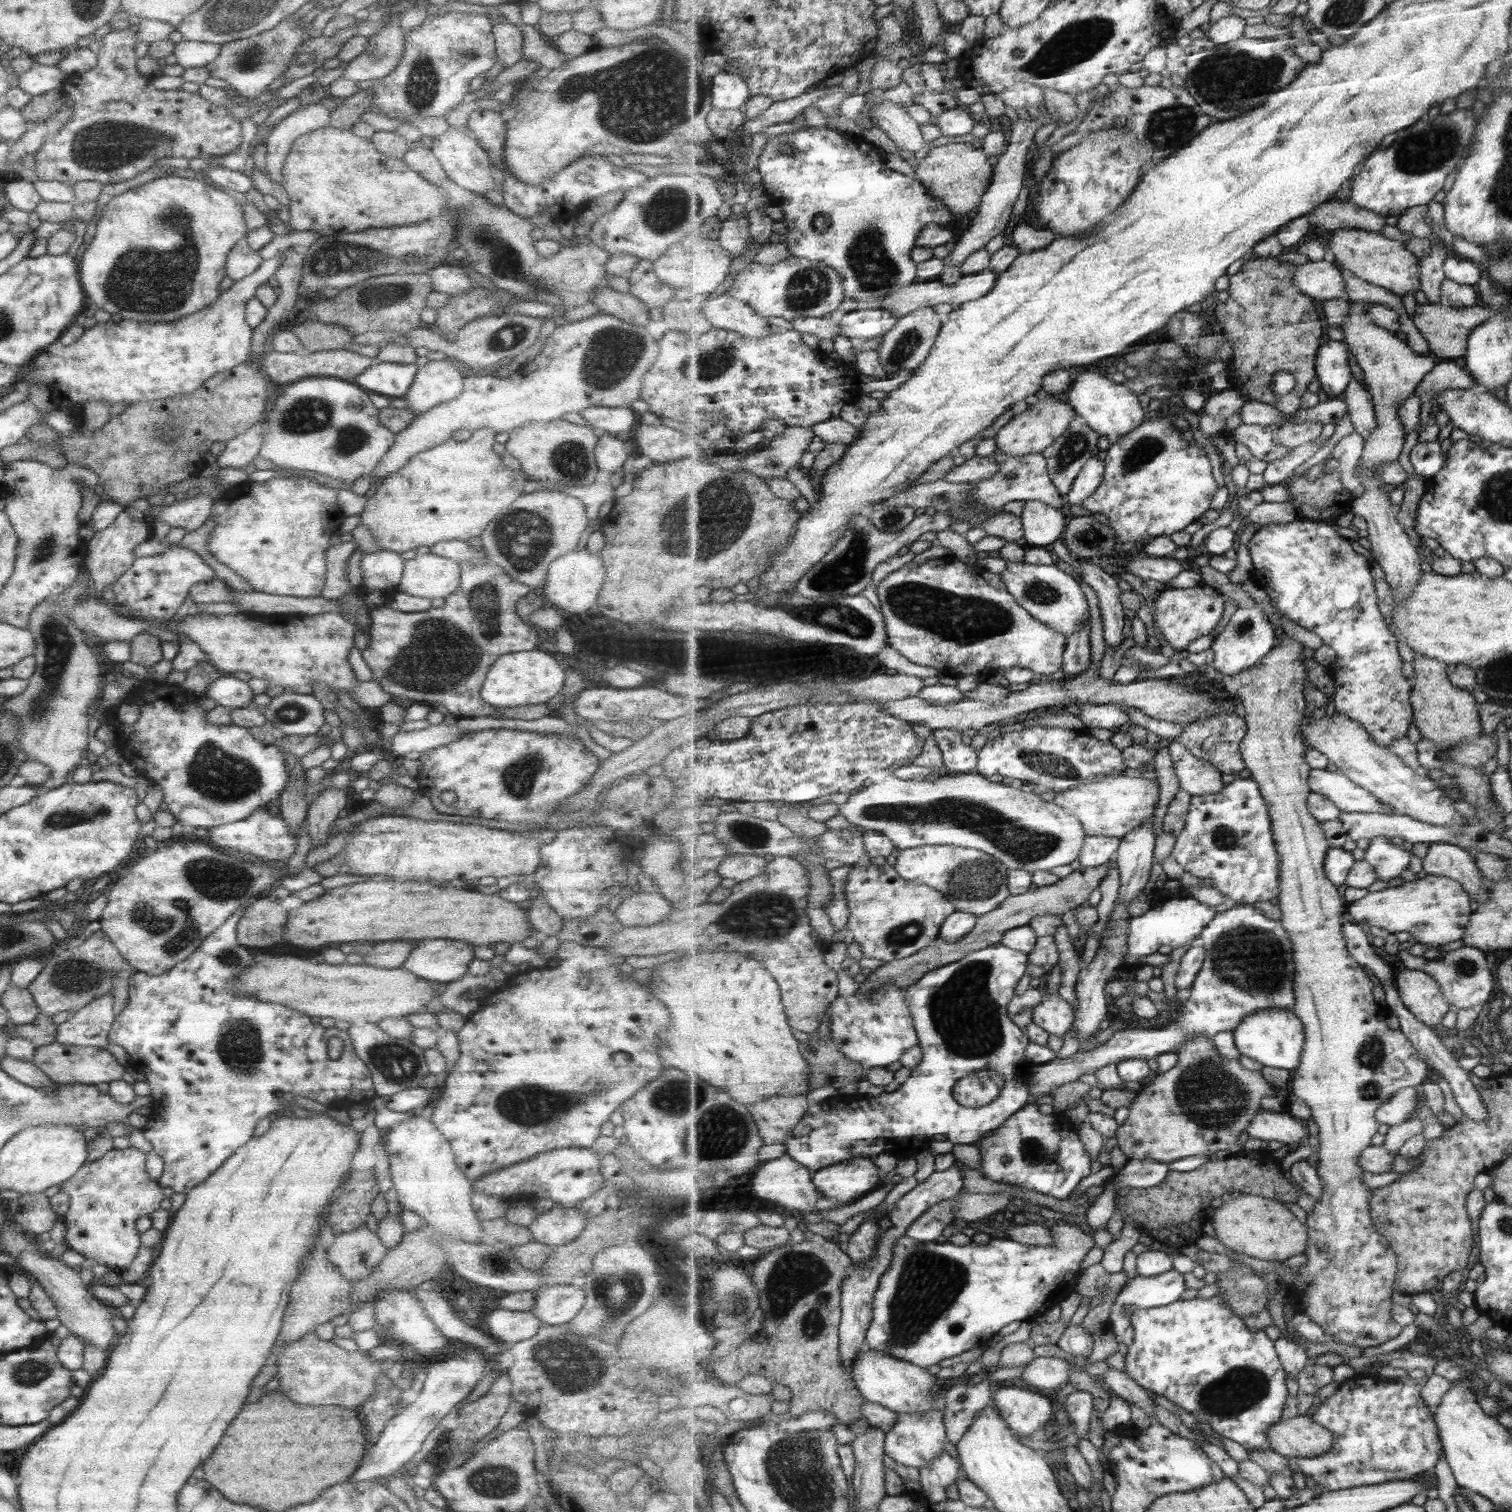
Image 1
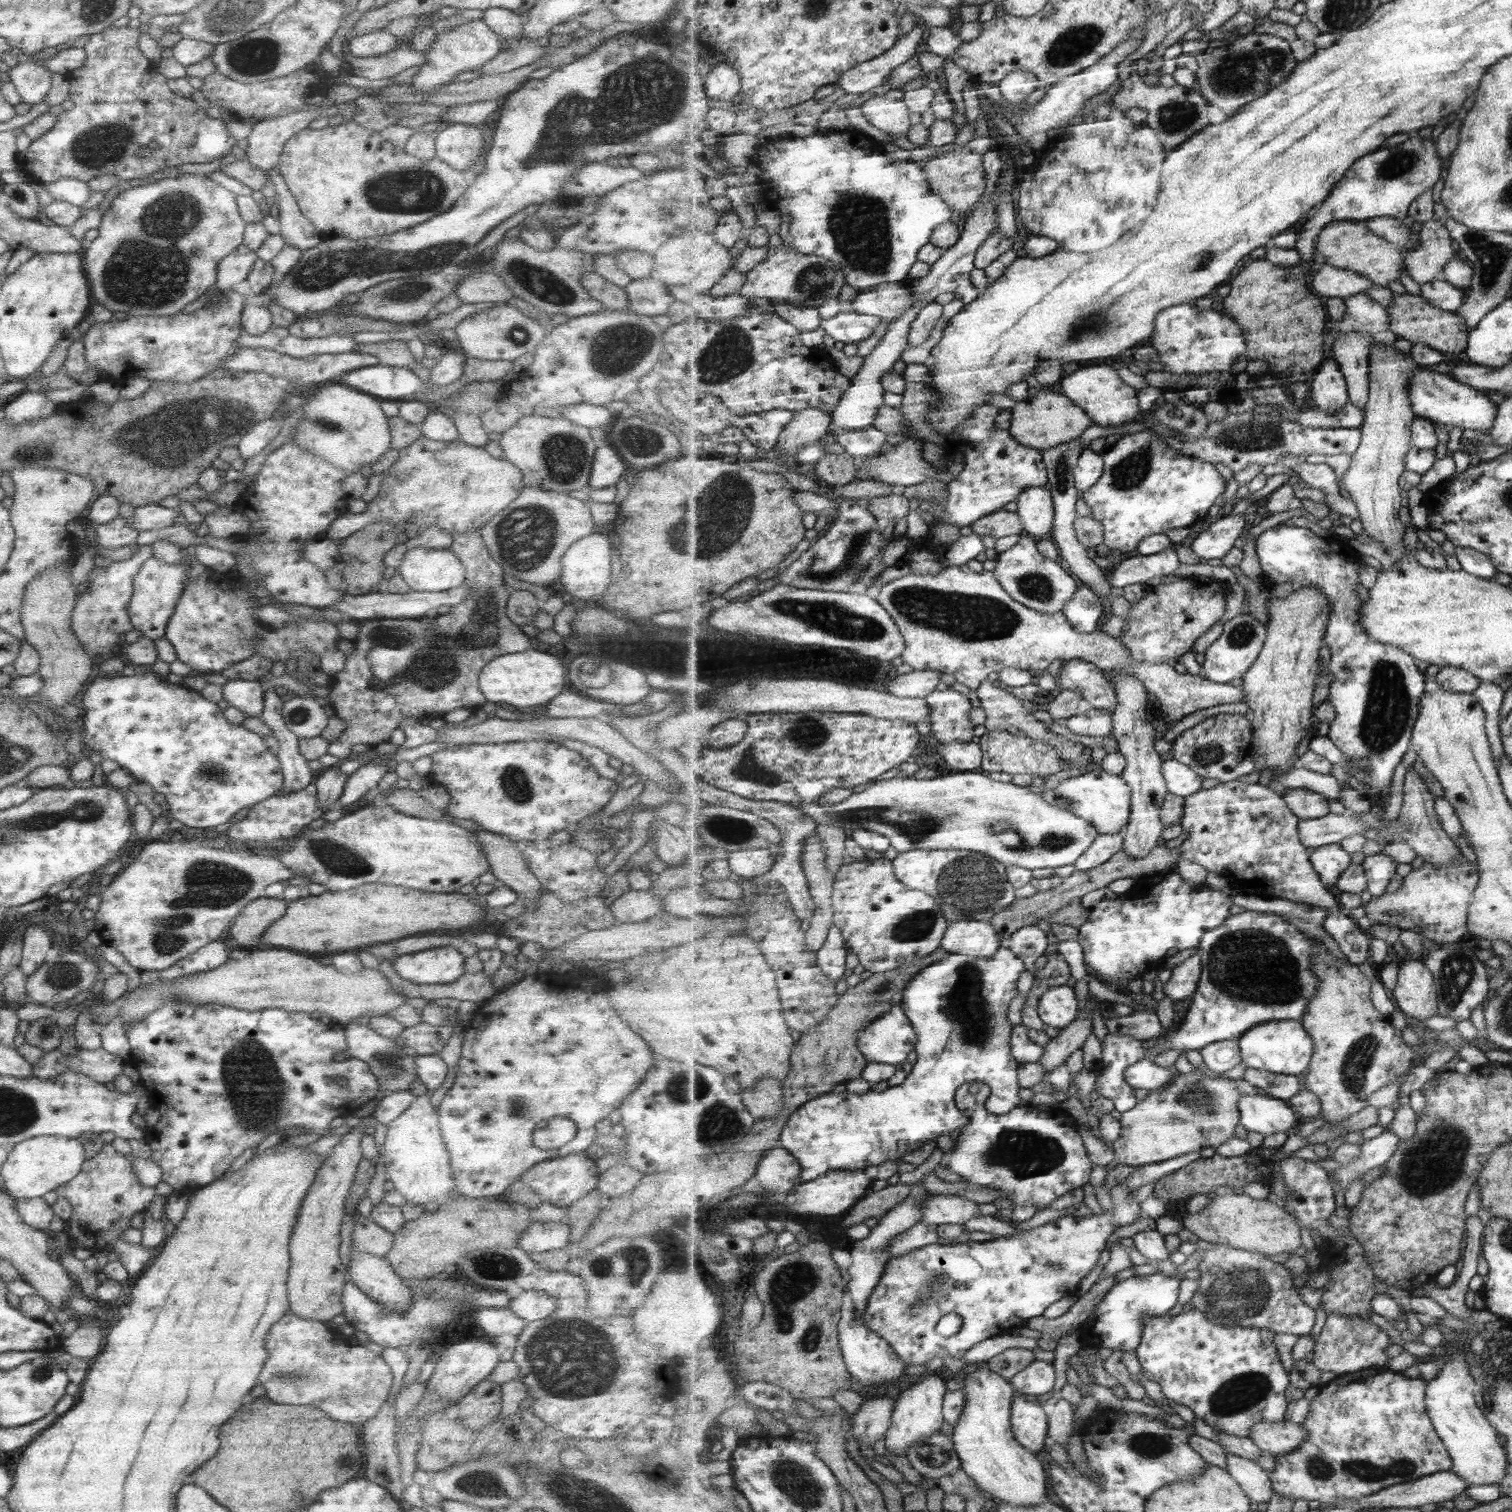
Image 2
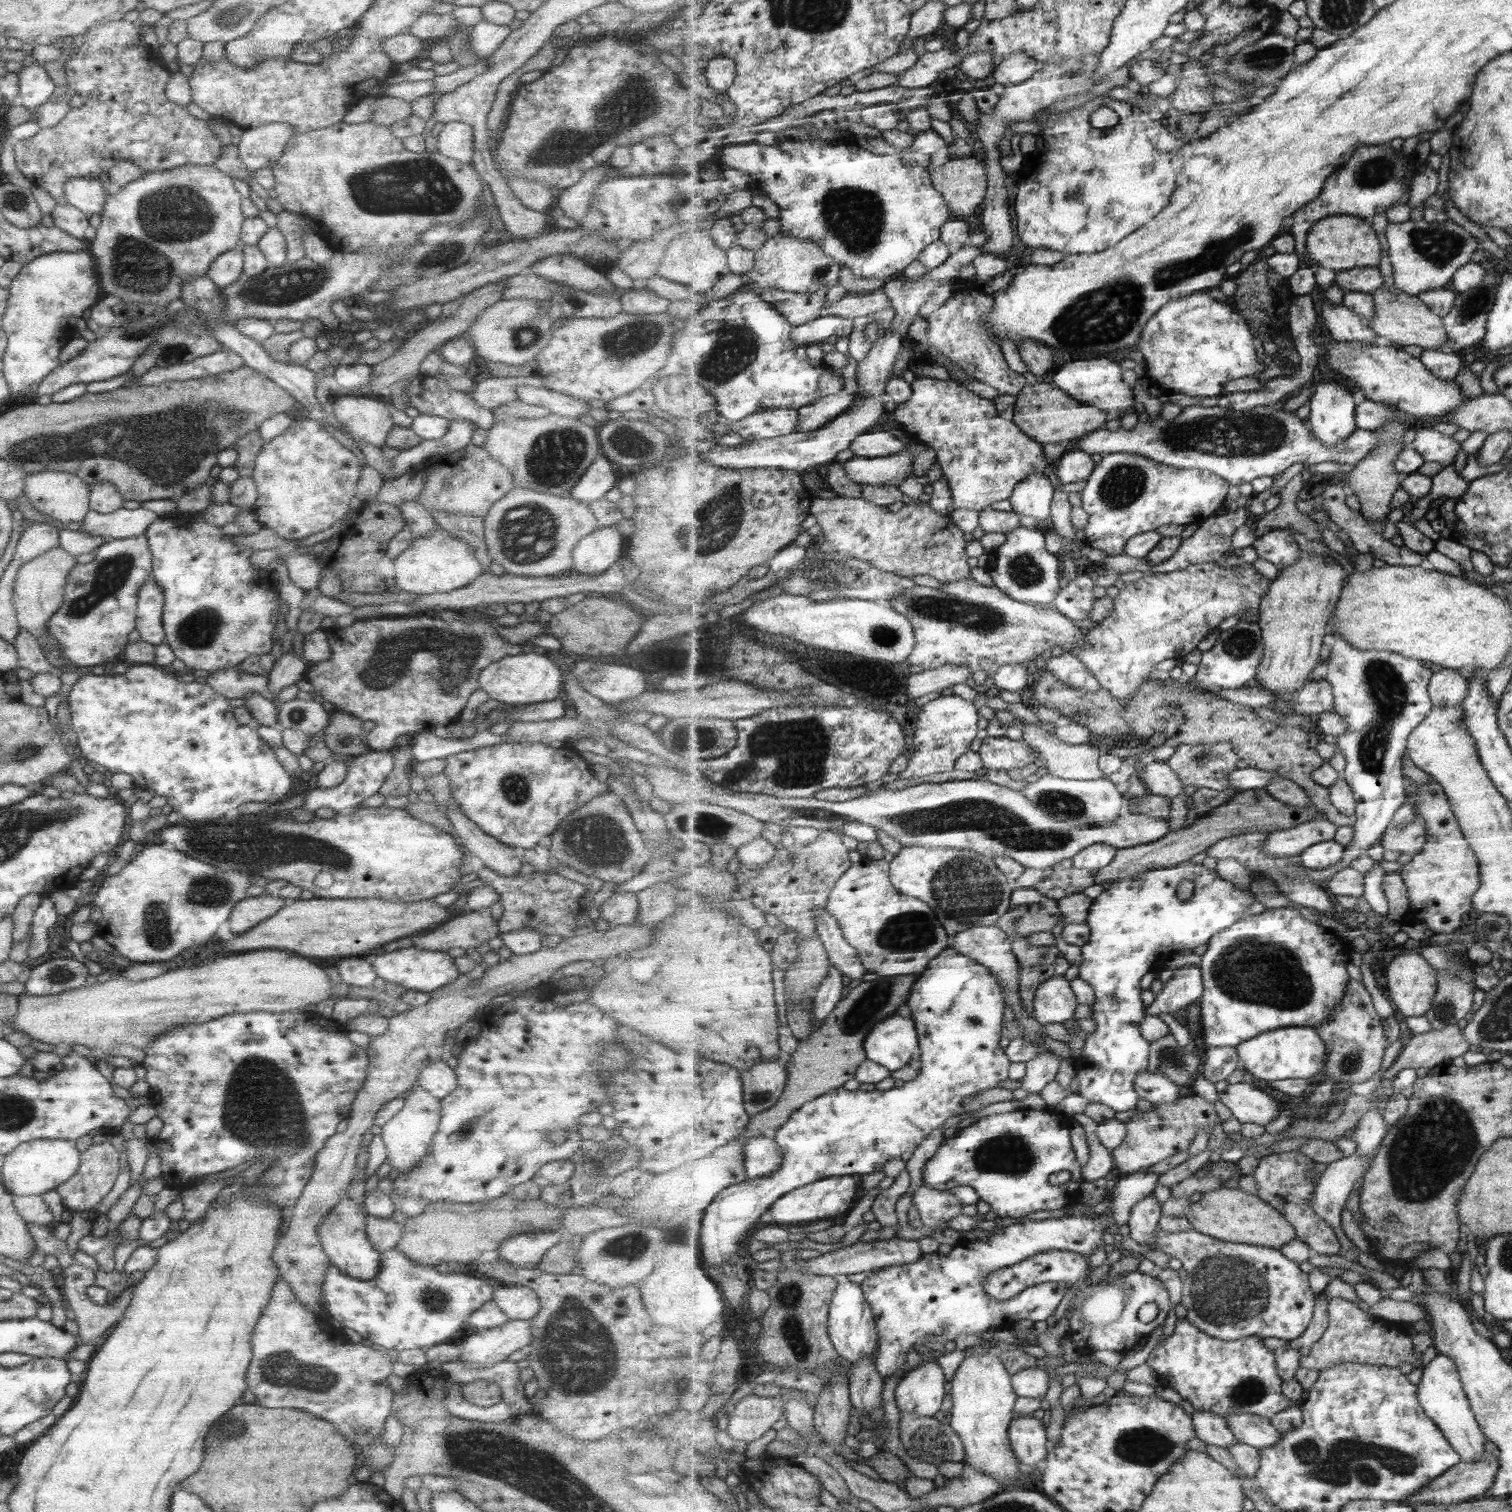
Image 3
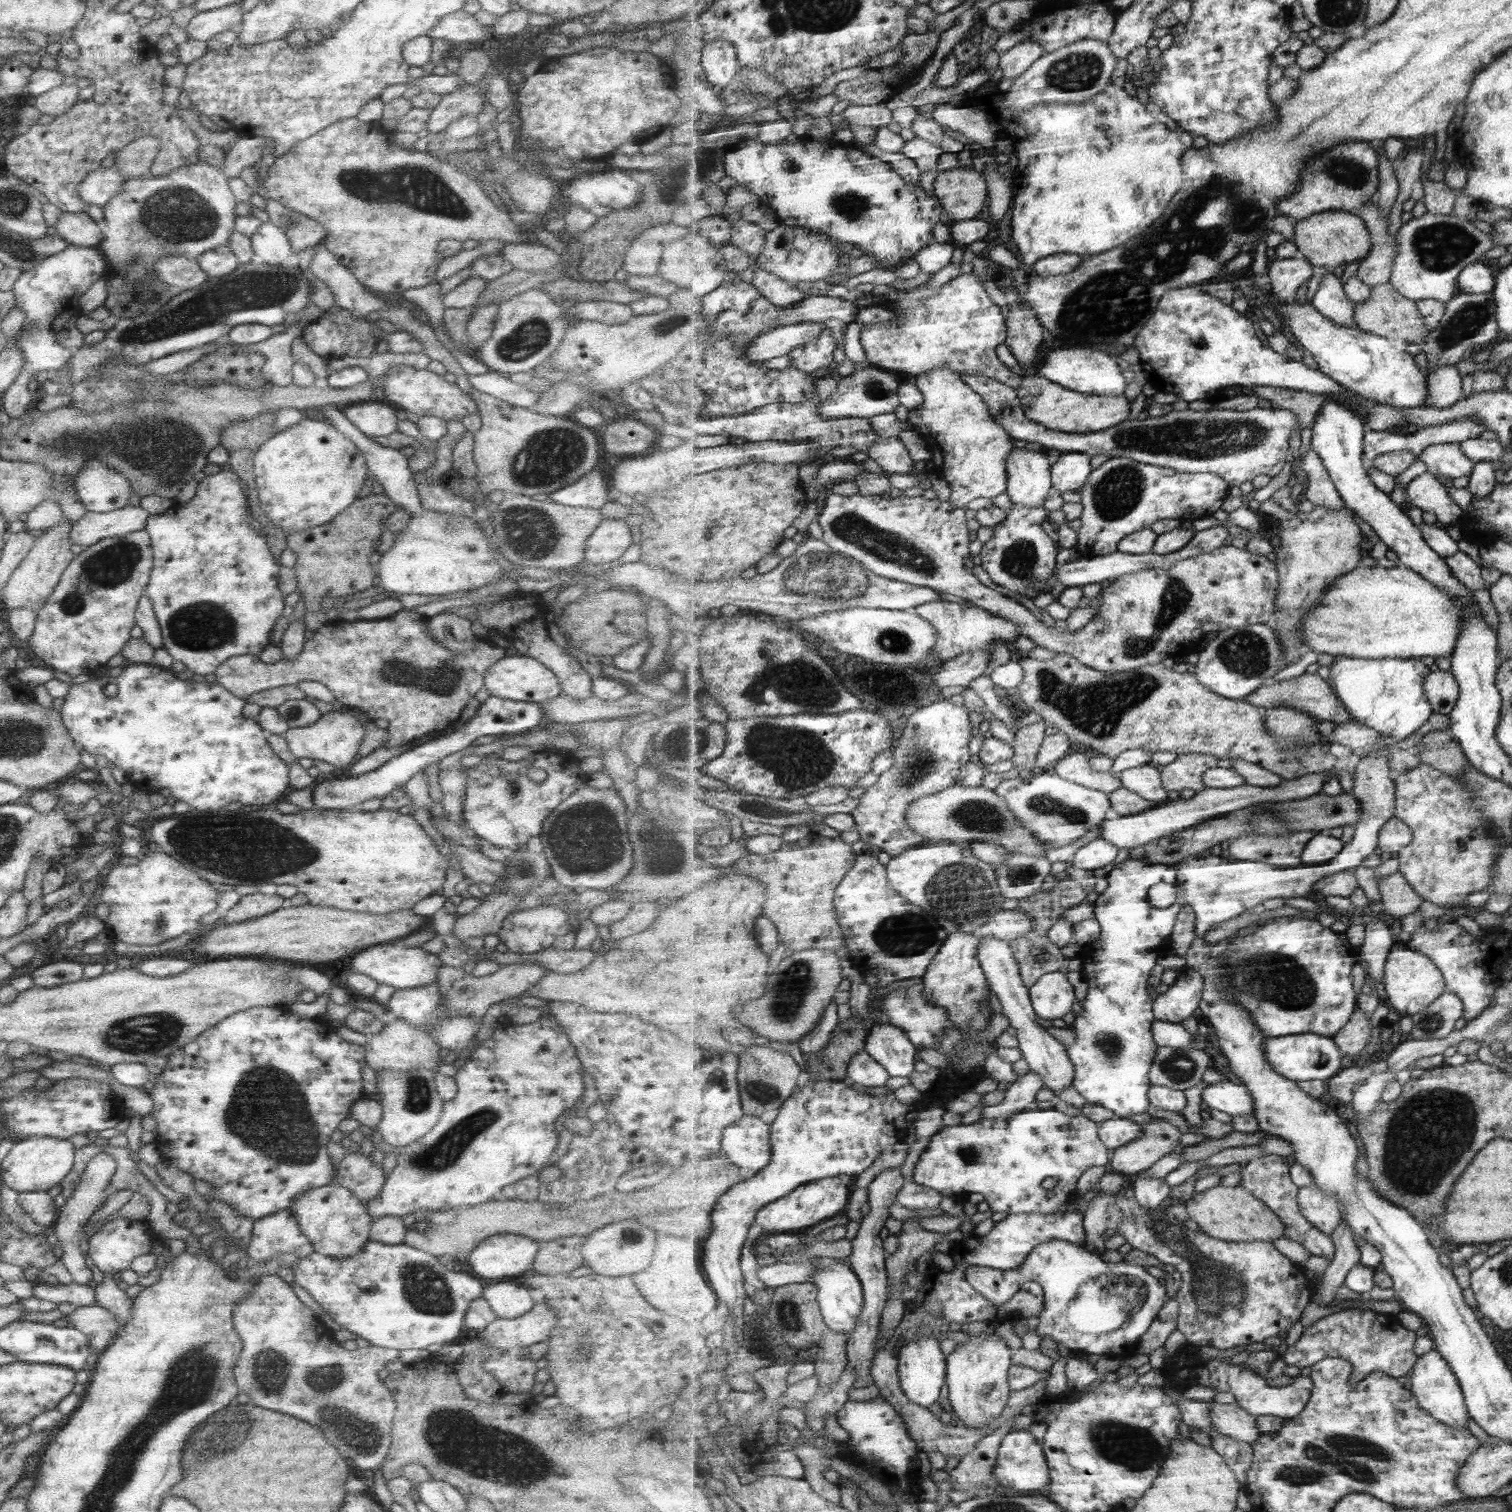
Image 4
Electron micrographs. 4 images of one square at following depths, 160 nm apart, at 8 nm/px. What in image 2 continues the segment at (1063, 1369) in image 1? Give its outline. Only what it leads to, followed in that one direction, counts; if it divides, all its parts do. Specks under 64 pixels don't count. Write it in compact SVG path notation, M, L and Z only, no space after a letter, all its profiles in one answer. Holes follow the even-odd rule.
M1033 1362L1025 1370L1019 1372L1012 1384L1017 1392L1024 1395L1040 1396L1051 1392L1055 1388L1057 1372L1055 1366L1049 1362Z

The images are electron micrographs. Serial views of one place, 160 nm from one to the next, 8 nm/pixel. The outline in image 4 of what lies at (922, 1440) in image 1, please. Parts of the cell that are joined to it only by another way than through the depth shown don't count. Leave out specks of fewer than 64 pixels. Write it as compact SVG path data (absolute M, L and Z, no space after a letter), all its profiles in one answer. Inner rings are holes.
M924 1331L916 1342L904 1342L897 1352L902 1390L909 1399L925 1408L931 1408L939 1400L943 1386L947 1385L948 1358L941 1352L940 1342L937 1332Z

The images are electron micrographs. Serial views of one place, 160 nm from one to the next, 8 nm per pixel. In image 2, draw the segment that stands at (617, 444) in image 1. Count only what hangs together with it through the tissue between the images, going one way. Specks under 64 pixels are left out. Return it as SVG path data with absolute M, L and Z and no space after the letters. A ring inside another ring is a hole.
M607 443L596 447L586 489L599 490L599 488L615 486L615 483L621 479L624 468L625 463L613 447Z

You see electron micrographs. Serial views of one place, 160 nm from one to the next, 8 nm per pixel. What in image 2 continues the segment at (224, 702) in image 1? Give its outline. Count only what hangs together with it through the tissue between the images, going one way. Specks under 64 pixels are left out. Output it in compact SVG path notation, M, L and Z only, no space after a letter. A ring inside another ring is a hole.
M229 679L221 686L221 698L247 717L257 717L261 712L264 693L265 686L258 680Z

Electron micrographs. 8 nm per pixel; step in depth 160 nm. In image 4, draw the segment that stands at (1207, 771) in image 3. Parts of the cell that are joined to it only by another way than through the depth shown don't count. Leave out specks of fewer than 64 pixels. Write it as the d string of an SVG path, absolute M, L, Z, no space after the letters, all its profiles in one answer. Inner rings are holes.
M1198 752L1180 754L1175 762L1163 767L1164 785L1177 792L1187 788L1201 792L1208 787L1204 781L1205 772L1217 768L1219 759L1217 755Z

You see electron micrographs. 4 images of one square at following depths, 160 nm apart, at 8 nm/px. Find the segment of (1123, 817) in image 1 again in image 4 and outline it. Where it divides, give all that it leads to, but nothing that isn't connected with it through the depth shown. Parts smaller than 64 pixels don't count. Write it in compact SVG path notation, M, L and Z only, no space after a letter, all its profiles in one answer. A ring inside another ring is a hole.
M1037 772L1029 778L1015 777L1003 780L995 789L1002 796L1009 808L1033 832L1037 840L1041 840L1047 850L1061 848L1077 842L1086 832L1095 830L1097 824L1107 820L1107 812L1111 810L1109 793L1087 788L1074 781L1065 780L1055 772Z

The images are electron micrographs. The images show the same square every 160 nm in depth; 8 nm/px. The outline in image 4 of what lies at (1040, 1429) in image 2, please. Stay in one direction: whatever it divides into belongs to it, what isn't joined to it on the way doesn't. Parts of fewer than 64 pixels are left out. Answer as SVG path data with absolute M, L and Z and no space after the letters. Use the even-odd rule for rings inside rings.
M1028 1429L1011 1431L1003 1439L994 1474L996 1482L1002 1486L1014 1488L1019 1492L1025 1492L1025 1494L1045 1490L1051 1480L1048 1458L1044 1454L1044 1446L1037 1442L1037 1438Z

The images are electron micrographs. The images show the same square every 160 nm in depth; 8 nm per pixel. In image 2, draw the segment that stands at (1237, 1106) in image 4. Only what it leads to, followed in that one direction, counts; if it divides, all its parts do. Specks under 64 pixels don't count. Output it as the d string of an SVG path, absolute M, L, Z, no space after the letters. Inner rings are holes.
M1262 1091L1258 1095L1243 1094L1240 1100L1240 1124L1263 1136L1283 1132L1295 1133L1304 1120L1288 1101L1271 1097Z

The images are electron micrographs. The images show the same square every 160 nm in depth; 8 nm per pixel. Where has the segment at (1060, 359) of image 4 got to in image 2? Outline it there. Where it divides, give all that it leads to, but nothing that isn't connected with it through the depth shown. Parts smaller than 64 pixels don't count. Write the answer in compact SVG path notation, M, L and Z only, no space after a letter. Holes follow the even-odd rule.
M1111 366L1081 368L1079 372L1073 372L1073 374L1065 376L1057 388L1062 394L1071 398L1075 405L1084 408L1089 417L1093 418L1093 422L1101 427L1129 424L1144 415L1141 413L1139 400L1137 400L1138 390L1129 386L1129 384L1125 384L1121 380L1121 376L1117 374L1117 370L1111 368Z

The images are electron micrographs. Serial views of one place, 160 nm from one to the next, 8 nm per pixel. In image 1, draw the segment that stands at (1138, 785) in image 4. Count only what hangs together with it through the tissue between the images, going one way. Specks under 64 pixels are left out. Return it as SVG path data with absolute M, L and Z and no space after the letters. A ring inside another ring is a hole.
M1179 739L1168 742L1180 789L1193 796L1207 796L1226 787L1223 773L1211 761L1195 756Z

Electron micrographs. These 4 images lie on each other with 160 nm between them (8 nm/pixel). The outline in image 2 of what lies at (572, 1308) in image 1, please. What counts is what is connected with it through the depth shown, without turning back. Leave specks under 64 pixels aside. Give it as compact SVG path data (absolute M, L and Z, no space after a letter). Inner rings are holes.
M523 1291L512 1295L506 1309L525 1323L543 1320L555 1311L556 1298L545 1292Z

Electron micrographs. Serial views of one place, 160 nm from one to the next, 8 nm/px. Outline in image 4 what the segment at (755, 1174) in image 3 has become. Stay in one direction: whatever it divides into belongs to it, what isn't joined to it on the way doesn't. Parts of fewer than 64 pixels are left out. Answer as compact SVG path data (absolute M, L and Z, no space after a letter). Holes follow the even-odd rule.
M746 1115L723 1131L722 1154L741 1168L758 1173L772 1159L770 1118Z

